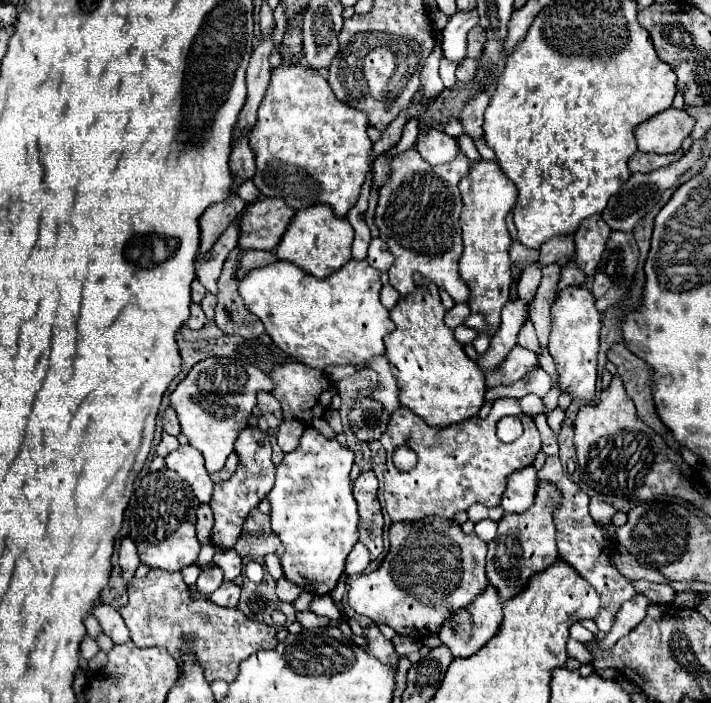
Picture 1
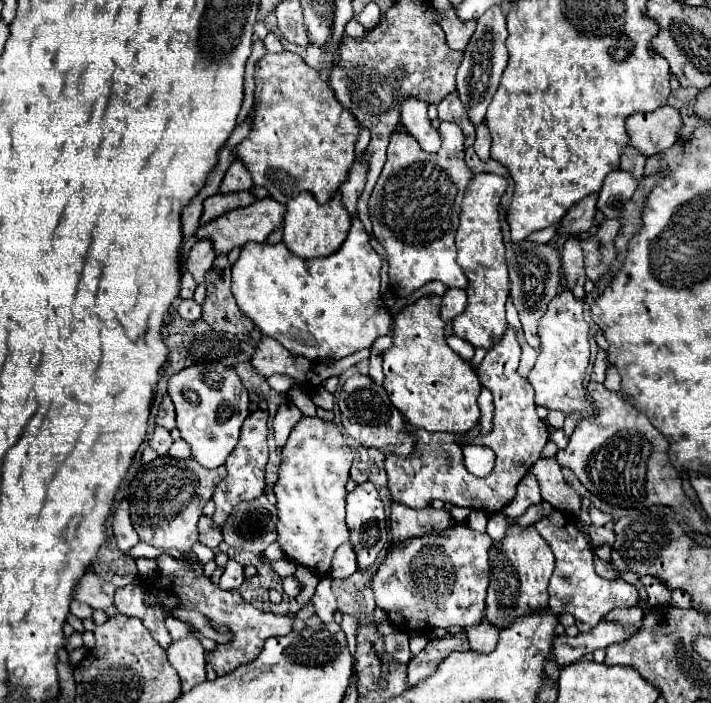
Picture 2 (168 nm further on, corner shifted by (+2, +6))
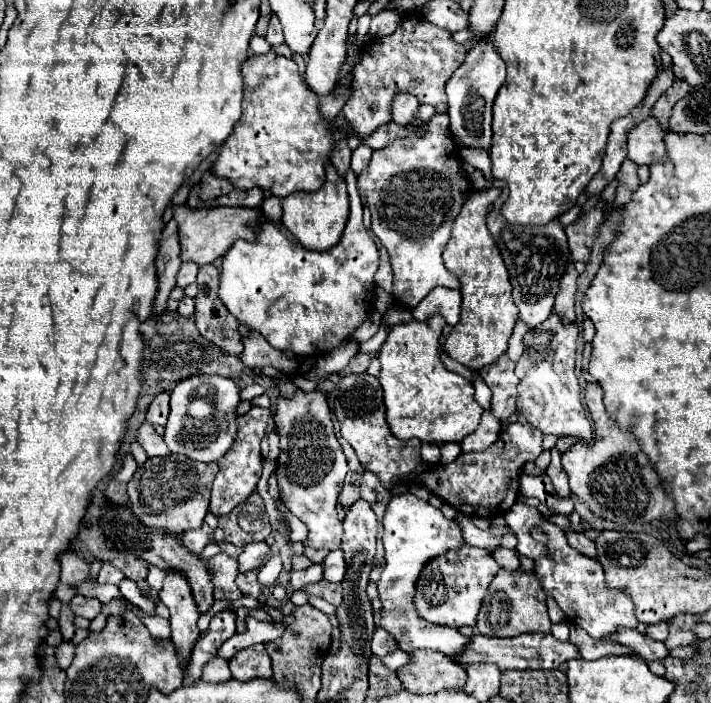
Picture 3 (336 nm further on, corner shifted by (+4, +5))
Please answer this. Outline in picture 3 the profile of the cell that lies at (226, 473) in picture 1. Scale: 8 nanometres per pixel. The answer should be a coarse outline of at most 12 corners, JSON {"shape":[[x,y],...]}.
{"shape":[[216,463],[140,465],[128,507],[180,539],[204,523]]}

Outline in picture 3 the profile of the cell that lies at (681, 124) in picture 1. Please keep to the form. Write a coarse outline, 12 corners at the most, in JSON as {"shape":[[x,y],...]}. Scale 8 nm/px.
{"shape":[[648,117],[628,133],[628,159],[652,165],[668,157],[664,129]]}

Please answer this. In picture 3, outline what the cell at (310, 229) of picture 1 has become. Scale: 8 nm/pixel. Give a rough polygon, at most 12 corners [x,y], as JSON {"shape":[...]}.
{"shape":[[332,165],[316,193],[282,201],[282,223],[308,251],[336,245],[346,181]]}

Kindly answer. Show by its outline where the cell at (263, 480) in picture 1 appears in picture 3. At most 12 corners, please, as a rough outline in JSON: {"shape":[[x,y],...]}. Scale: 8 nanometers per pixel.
{"shape":[[252,407],[218,461],[210,511],[228,515],[256,489],[272,411]]}

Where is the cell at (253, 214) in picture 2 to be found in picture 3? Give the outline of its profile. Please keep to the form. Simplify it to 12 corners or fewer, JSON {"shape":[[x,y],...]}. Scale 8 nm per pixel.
{"shape":[[174,209],[182,259],[222,257],[256,241],[260,209]]}

